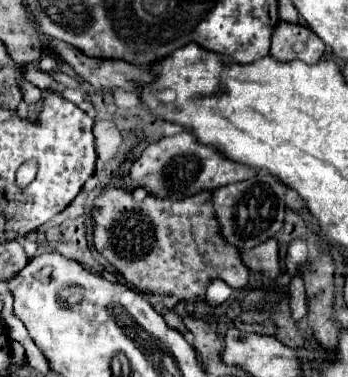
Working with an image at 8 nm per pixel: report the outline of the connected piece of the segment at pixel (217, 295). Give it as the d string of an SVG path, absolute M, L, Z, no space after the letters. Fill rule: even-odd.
M213 280L213 282L209 284L209 288L207 288L207 298L205 298L205 302L215 308L215 306L223 304L223 302L231 296L231 292L233 292L233 290L231 290L225 282Z

